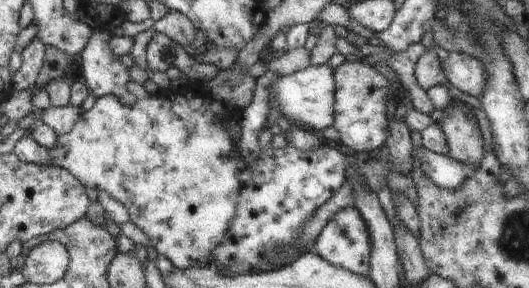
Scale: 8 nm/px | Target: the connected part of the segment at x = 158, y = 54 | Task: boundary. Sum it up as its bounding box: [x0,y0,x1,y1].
[146,33,218,83]

